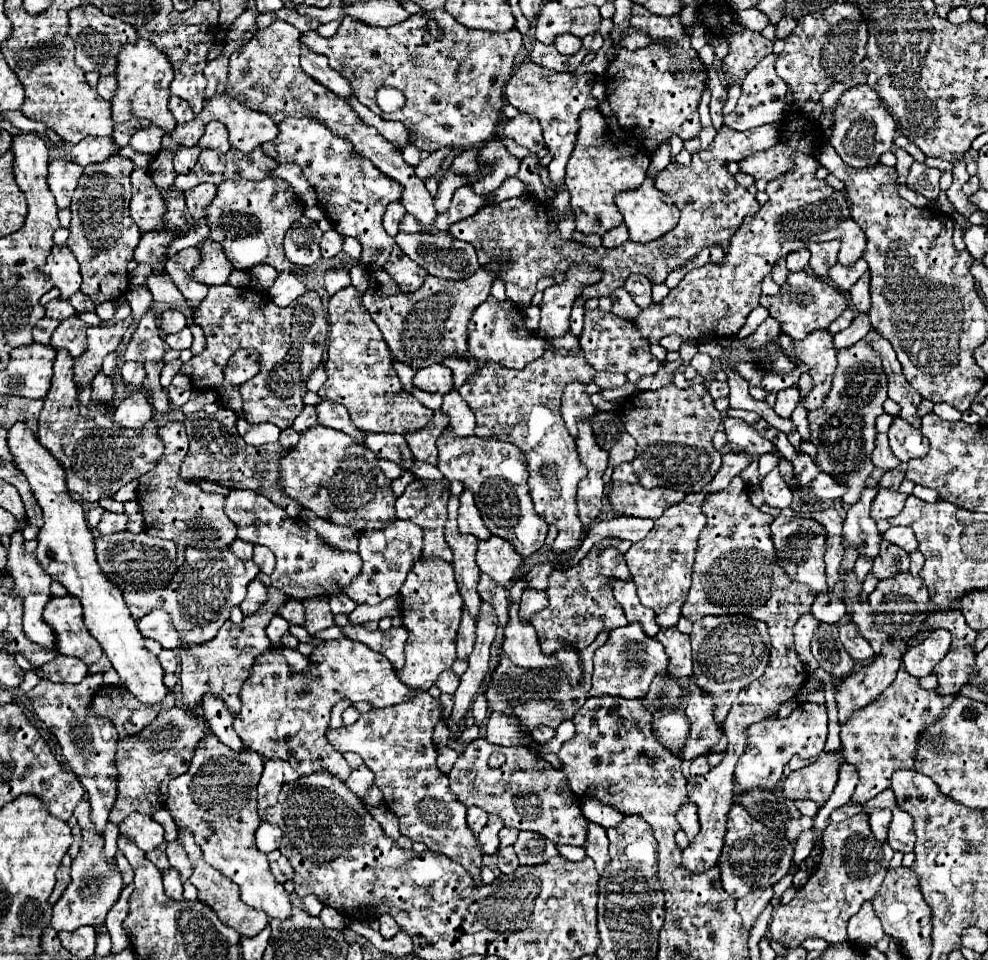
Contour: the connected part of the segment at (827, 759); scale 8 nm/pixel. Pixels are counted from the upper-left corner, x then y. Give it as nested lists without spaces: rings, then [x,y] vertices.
[[[821,753],[819,759],[799,771],[793,771],[783,783],[783,795],[793,799],[811,799],[819,807],[829,799],[837,785],[841,753]]]

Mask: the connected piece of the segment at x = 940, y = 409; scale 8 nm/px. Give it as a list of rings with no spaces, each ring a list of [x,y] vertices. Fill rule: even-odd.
[[[947,403],[935,405],[933,413],[935,413],[935,415],[939,415],[941,419],[947,419],[947,421],[959,421],[959,419],[961,419],[961,413],[959,413],[955,407],[949,407]]]

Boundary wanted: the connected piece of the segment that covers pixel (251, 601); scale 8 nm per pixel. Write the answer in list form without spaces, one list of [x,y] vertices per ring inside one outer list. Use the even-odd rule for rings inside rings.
[[[253,579],[253,581],[249,583],[247,597],[245,597],[245,601],[241,603],[241,611],[243,611],[243,615],[247,617],[247,615],[257,613],[259,605],[263,605],[267,599],[269,599],[269,595],[267,595],[267,587],[265,587],[265,583],[259,581],[259,579]]]

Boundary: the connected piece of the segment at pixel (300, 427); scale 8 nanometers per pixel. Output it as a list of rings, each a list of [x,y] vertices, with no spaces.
[[[305,405],[305,409],[301,411],[301,415],[295,419],[293,429],[295,429],[297,433],[305,433],[305,431],[307,431],[309,427],[313,427],[313,425],[317,425],[317,411],[315,411],[313,405]]]

